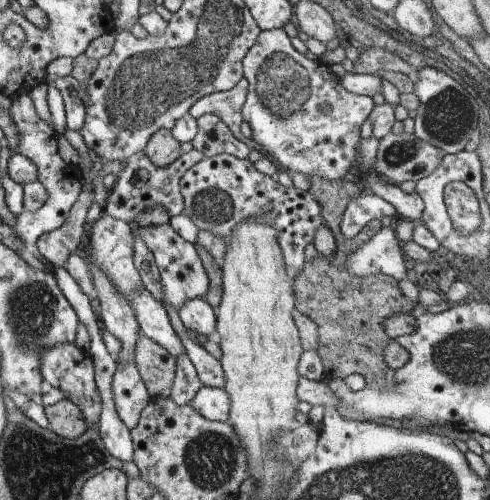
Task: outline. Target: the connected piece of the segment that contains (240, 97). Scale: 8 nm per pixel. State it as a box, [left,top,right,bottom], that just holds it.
[191,78,263,150]

